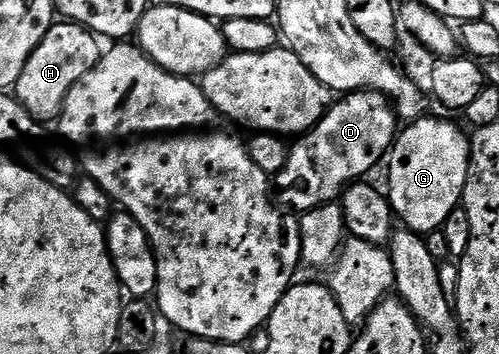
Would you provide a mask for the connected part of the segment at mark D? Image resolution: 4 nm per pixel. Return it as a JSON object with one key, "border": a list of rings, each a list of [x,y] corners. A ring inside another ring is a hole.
{"border":[[[352,91],[336,98],[323,114],[323,120],[290,144],[285,169],[273,176],[273,195],[279,206],[302,213],[336,202],[352,183],[367,177],[382,159],[384,162],[385,156],[391,150],[391,144],[397,138],[395,123],[397,124],[397,116],[394,106],[379,91]]]}

